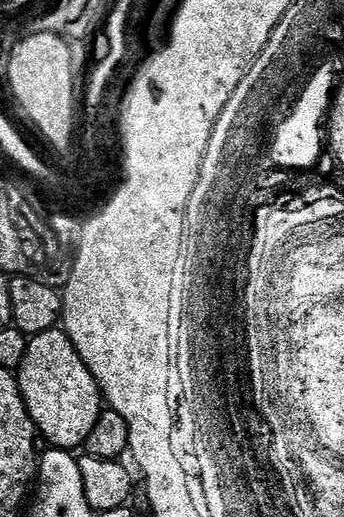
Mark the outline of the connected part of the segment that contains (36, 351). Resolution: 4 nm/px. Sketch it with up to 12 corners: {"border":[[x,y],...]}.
{"border":[[63,328],[29,340],[20,393],[49,446],[79,450],[102,390]]}

